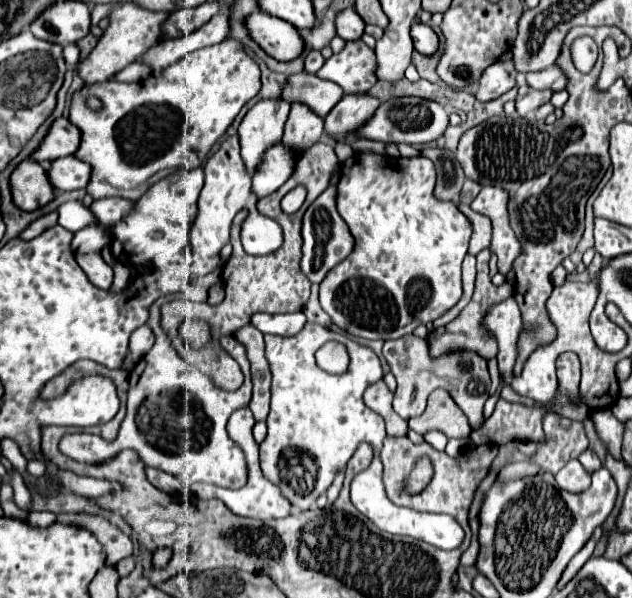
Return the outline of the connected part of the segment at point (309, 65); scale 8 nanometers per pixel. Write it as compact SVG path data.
M320 51L306 53L306 57L304 57L304 71L306 73L316 73L322 65L324 65L324 57L320 55Z

